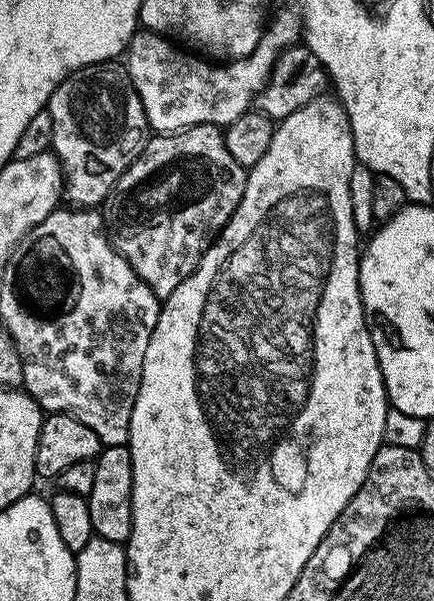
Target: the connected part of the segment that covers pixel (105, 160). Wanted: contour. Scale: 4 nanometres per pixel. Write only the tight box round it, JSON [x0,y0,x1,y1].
[45,61,149,208]

